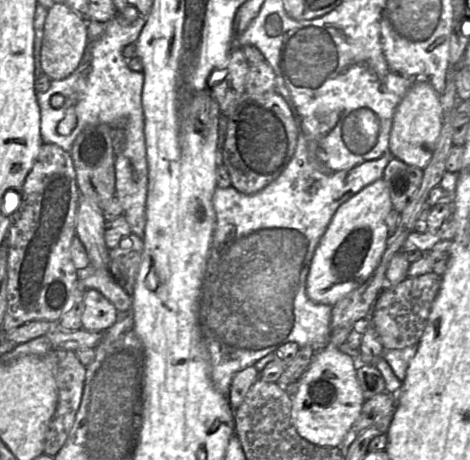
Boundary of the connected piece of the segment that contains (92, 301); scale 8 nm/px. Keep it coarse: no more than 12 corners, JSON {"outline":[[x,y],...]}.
{"outline":[[95,289],[84,292],[82,324],[104,332],[120,316]]}

